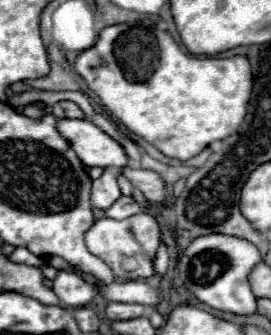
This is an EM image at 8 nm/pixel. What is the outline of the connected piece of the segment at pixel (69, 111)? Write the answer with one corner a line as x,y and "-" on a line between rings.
59,101
59,103
55,103
55,105
53,105
53,115
55,115
57,119
63,119
63,117
83,119
83,117
85,117
83,111
81,111
75,103
71,103
71,101

